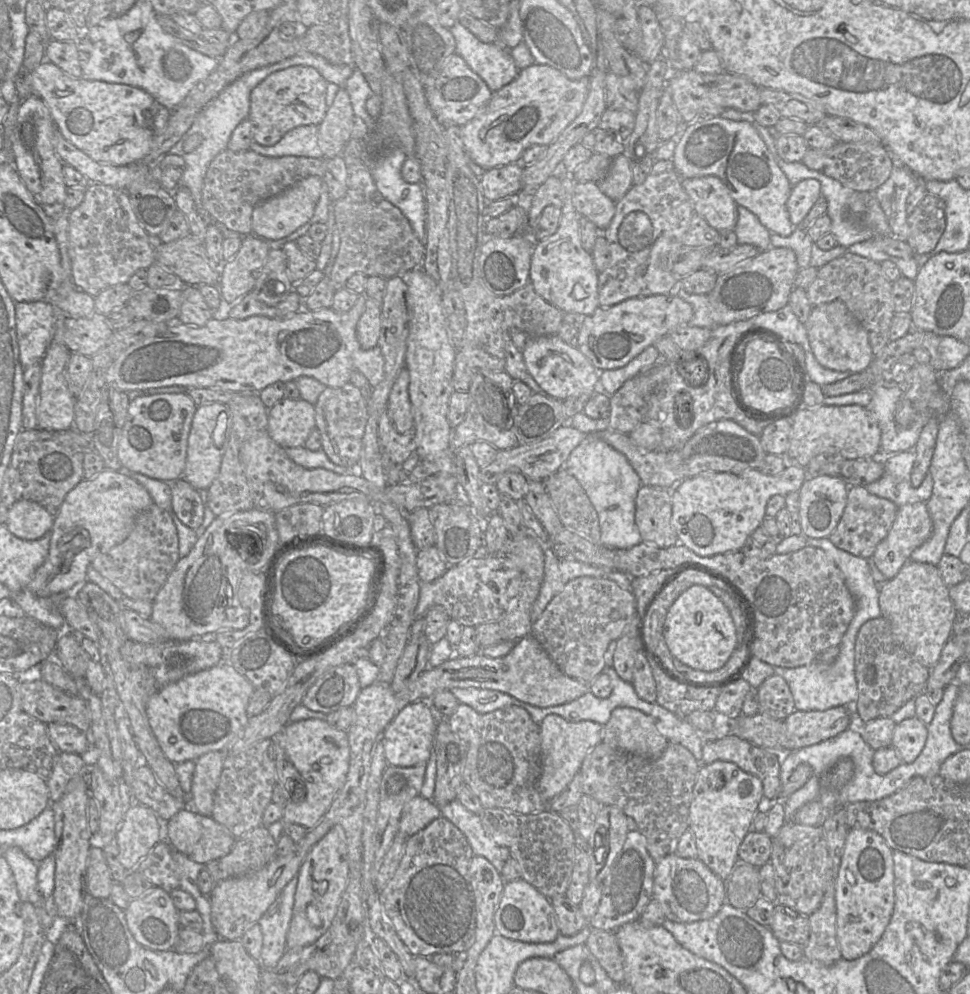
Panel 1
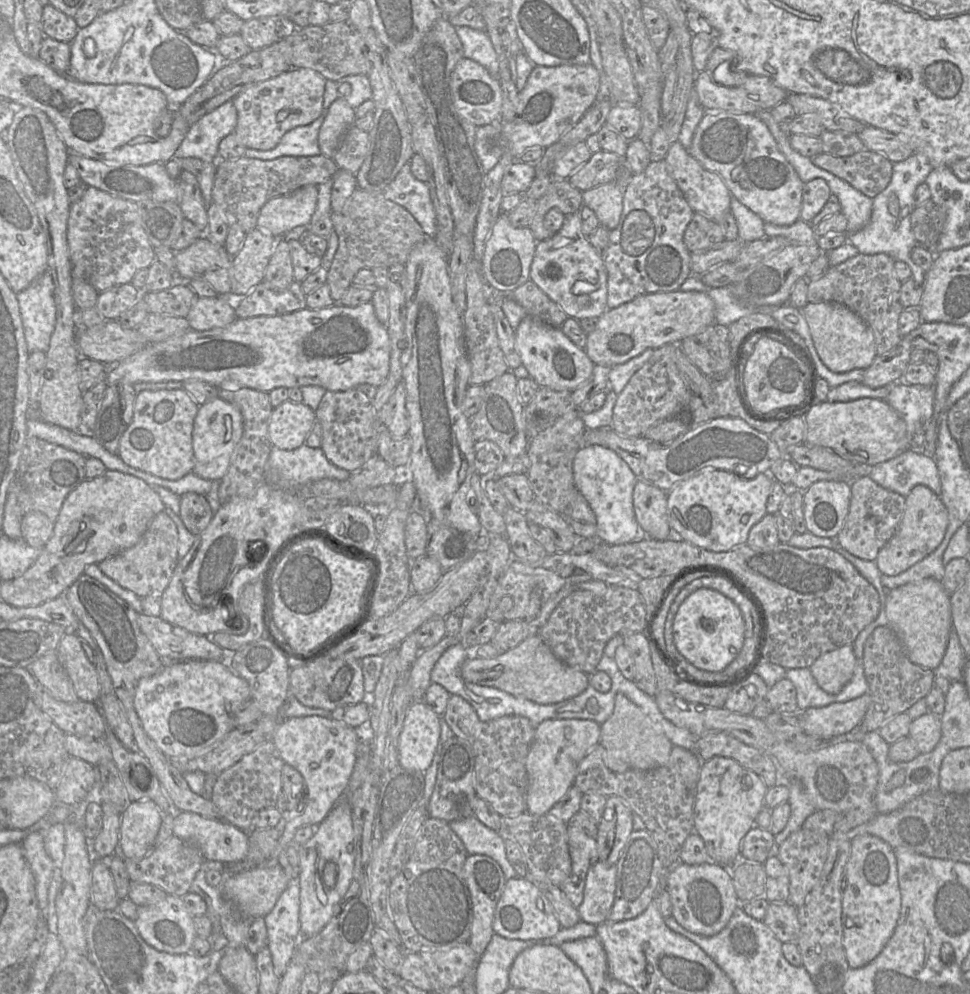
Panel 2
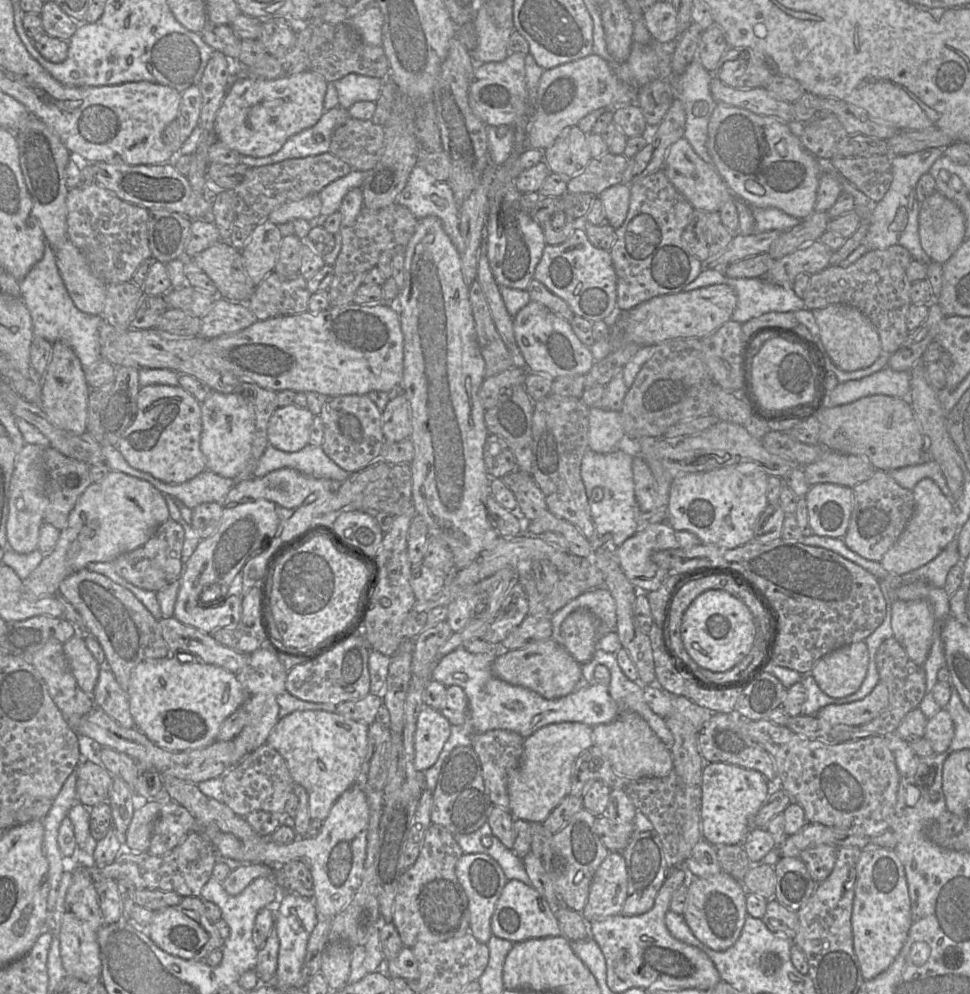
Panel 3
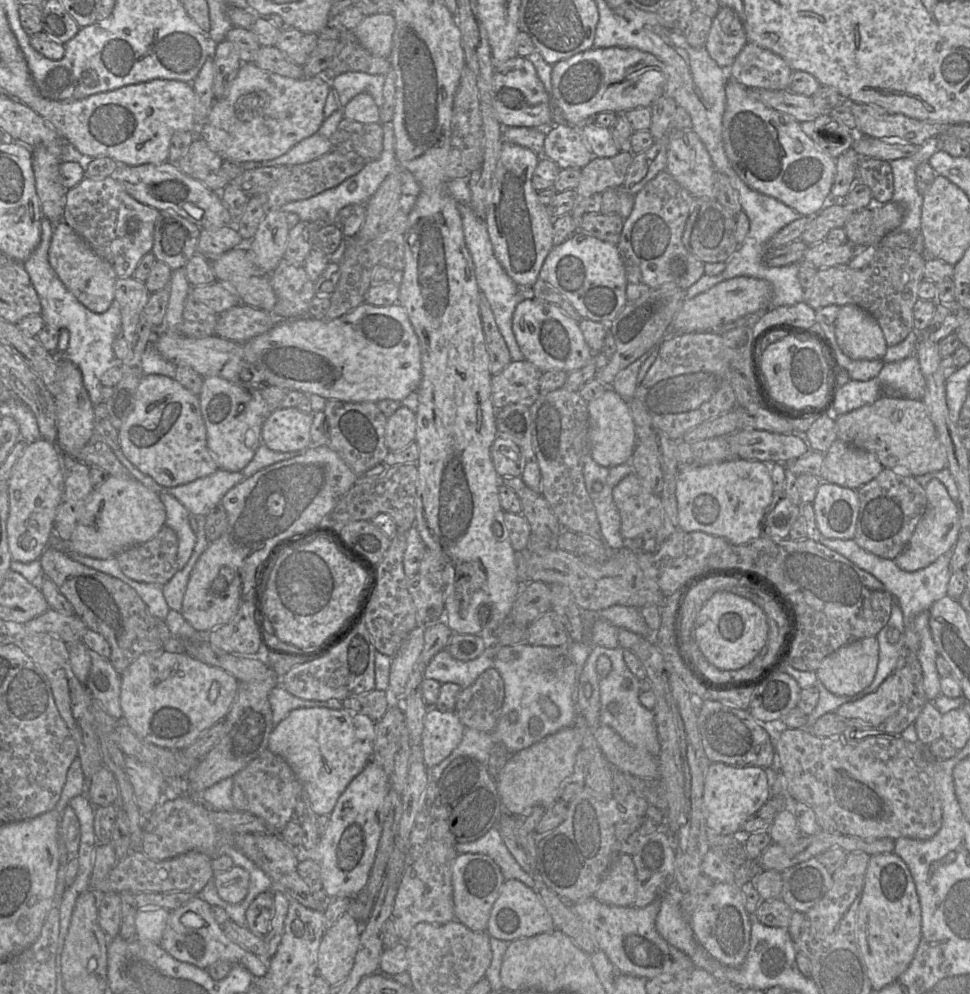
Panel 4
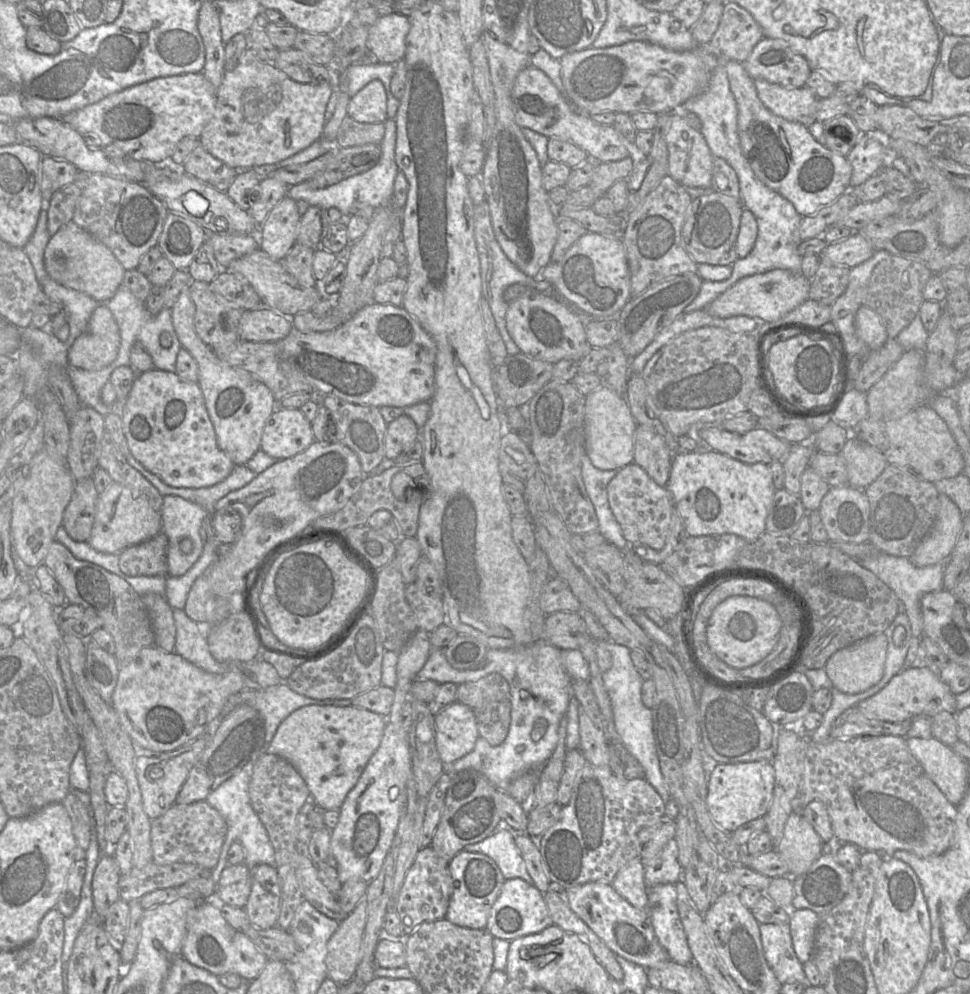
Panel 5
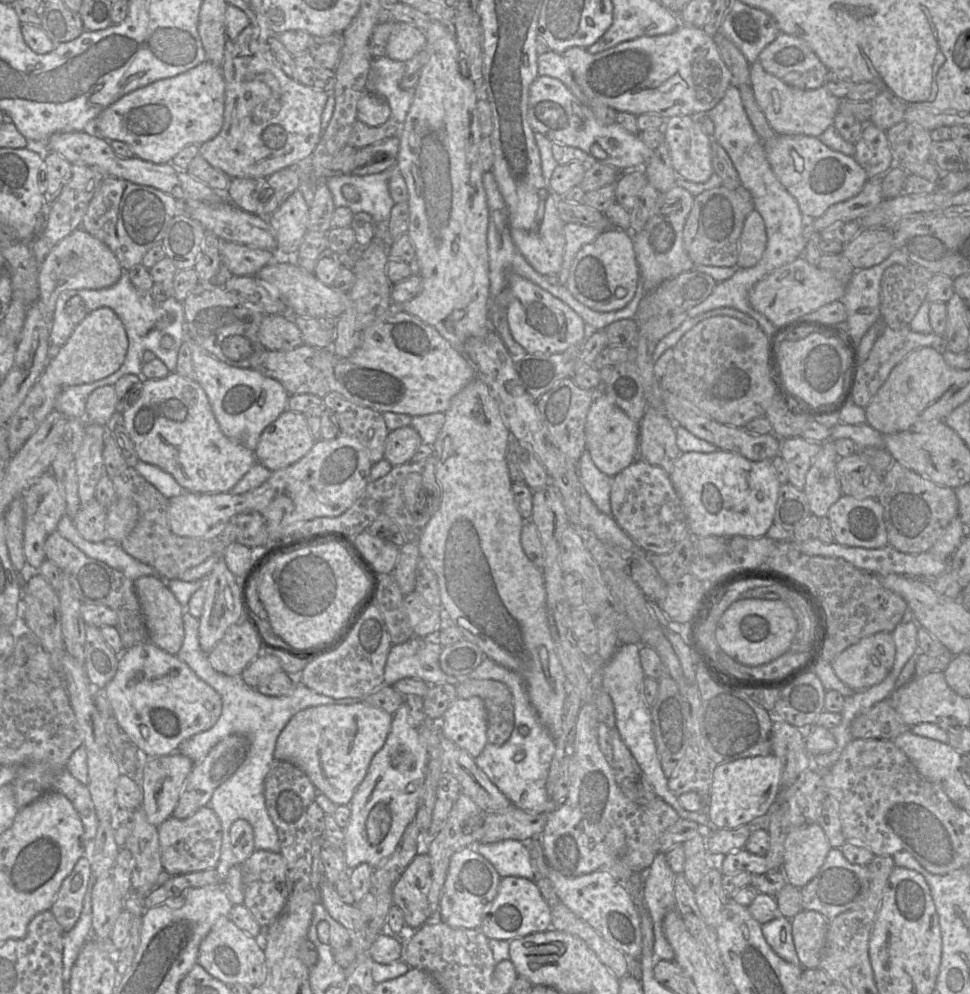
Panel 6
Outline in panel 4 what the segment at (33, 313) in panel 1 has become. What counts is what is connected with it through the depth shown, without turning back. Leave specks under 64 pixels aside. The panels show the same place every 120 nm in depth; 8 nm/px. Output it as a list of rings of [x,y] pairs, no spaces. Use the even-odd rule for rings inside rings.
[[[46,217],[41,220],[41,241],[31,256],[23,263],[31,283],[37,292],[41,303],[41,316],[44,323],[55,326],[59,330],[69,332],[68,347],[64,352],[57,351],[56,357],[67,359],[74,363],[82,374],[83,384],[92,404],[105,402],[101,396],[101,377],[108,369],[121,365],[113,352],[113,342],[121,335],[121,313],[113,302],[104,313],[94,313],[88,310],[79,300],[67,290],[49,263],[49,248],[54,231],[54,224]]]

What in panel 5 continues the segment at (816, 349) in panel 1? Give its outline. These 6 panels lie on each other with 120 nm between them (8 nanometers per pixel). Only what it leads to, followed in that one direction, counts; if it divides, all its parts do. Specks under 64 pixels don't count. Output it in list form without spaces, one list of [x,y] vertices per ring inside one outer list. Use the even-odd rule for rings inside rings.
[[[868,306],[857,310],[854,326],[857,336],[870,350],[881,348],[888,339],[880,316]]]

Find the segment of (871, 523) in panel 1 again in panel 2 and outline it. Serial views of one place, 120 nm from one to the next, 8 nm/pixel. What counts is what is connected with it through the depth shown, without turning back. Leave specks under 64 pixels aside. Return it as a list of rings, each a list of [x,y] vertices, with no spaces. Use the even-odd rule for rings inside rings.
[[[869,476],[858,477],[851,482],[848,514],[835,538],[843,549],[856,557],[875,561],[879,550],[895,533],[904,509],[904,496],[881,487]]]

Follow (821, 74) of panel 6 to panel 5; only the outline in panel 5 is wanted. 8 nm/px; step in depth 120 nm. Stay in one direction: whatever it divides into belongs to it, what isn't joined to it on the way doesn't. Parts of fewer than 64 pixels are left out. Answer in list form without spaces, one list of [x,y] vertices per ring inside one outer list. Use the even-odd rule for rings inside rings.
[[[763,37],[743,62],[753,79],[764,79],[787,88],[800,88],[806,84],[811,68],[804,56],[795,52],[783,39]]]

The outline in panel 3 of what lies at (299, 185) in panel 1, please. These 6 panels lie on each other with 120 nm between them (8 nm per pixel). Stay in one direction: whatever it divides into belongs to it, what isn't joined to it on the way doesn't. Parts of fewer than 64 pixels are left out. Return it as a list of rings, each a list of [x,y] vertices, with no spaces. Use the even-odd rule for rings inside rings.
[[[318,194],[282,204],[268,215],[268,220],[280,225],[294,219],[315,220],[321,211],[322,203]]]

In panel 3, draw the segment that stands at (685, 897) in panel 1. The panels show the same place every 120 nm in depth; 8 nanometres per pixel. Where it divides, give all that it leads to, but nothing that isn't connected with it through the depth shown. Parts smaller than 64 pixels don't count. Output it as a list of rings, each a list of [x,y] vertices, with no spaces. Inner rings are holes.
[[[724,871],[703,878],[688,878],[688,894],[683,913],[685,922],[693,935],[715,951],[725,951],[733,946],[744,926],[746,917],[746,894],[740,881]]]

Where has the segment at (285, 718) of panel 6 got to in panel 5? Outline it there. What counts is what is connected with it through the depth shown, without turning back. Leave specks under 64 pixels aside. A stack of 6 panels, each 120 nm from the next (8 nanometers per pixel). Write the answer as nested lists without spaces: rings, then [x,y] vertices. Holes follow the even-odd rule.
[[[173,608],[176,627],[175,652],[204,671],[221,674],[228,664],[221,664],[211,655],[206,640],[206,629],[185,613]],[[280,682],[277,685],[265,688],[265,689],[243,689],[235,694],[232,694],[227,699],[226,703],[223,706],[222,711],[220,714],[215,717],[207,726],[205,730],[206,737],[212,737],[217,728],[219,727],[223,718],[229,714],[237,705],[239,704],[247,704],[254,709],[256,709],[264,719],[265,725],[265,744],[266,747],[273,739],[277,728],[281,724],[281,722],[287,718],[293,711],[297,710],[300,707],[308,706],[308,705],[319,705],[319,706],[352,706],[352,702],[350,699],[325,699],[325,700],[318,700],[303,696],[294,690],[292,690],[285,682]],[[249,761],[241,770],[213,790],[205,799],[210,806],[221,814],[227,824],[227,833],[218,862],[215,868],[209,872],[209,875],[216,883],[222,870],[228,865],[227,854],[233,841],[239,841],[242,844],[245,853],[244,864],[248,868],[252,869],[259,864],[268,864],[275,867],[275,852],[268,832],[252,808],[249,798],[249,783],[254,763],[255,761]]]

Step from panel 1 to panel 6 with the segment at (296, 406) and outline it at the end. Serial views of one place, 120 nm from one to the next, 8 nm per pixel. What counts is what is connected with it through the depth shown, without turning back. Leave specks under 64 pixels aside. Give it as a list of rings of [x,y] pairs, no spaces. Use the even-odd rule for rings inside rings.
[[[286,409],[264,429],[254,453],[258,463],[274,472],[299,461],[315,442],[303,413]]]

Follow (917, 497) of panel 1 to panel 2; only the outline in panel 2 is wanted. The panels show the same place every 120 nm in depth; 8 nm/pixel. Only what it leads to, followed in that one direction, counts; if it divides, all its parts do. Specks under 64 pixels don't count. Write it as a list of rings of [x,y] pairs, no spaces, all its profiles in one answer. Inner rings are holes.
[[[906,450],[896,457],[870,467],[868,476],[881,487],[906,497],[916,485],[925,485],[938,496],[941,483],[934,458],[917,450]]]

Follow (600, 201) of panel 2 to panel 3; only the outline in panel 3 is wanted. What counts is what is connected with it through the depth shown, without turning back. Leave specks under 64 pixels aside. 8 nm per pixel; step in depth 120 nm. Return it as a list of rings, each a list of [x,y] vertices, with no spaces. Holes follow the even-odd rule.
[[[618,183],[604,191],[598,197],[607,217],[607,222],[616,230],[625,221],[630,204],[631,187],[626,183]]]

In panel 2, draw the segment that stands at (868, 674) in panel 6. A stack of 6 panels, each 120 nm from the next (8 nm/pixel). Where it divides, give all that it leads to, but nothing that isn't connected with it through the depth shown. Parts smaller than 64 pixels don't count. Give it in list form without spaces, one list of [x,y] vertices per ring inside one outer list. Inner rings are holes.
[[[852,644],[820,655],[809,667],[819,687],[828,694],[838,694],[853,676],[856,658]]]

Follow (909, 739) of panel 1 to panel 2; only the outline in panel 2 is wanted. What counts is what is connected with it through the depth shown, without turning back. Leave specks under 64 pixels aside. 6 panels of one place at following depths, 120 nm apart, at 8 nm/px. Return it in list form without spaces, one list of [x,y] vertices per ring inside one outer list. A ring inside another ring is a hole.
[[[927,712],[912,720],[908,737],[913,740],[920,754],[931,752],[941,738],[940,716]]]

